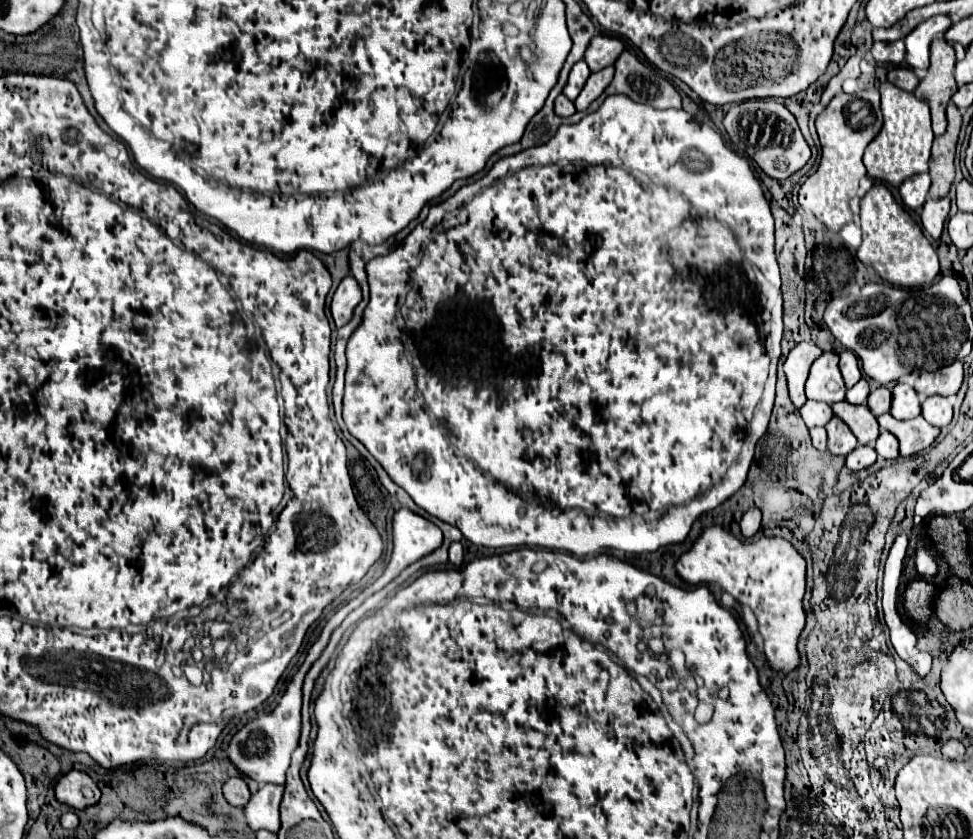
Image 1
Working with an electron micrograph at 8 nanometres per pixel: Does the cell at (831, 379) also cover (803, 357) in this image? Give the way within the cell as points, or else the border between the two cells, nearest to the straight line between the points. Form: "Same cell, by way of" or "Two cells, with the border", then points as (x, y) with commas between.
Two cells, with the border (808, 400), (805, 395), (804, 386), (807, 382), (810, 373), (811, 365), (824, 352)

